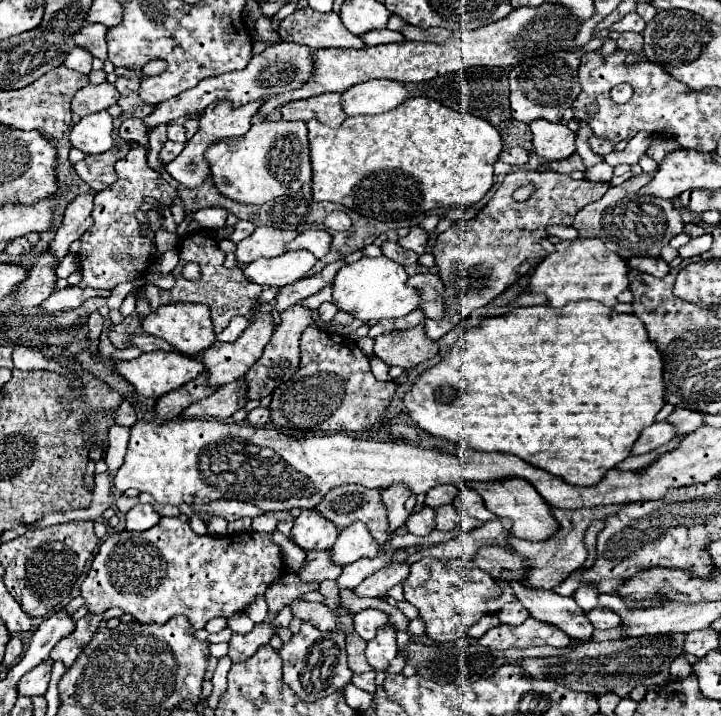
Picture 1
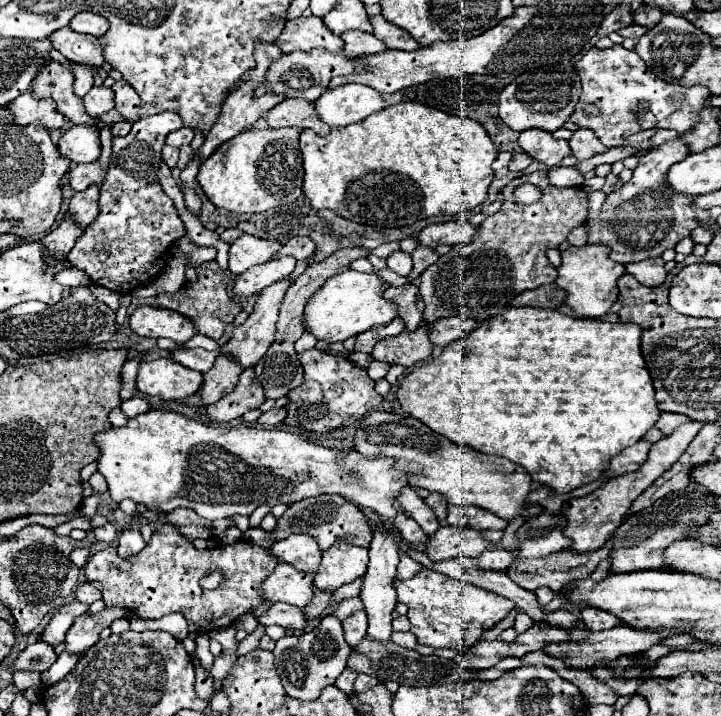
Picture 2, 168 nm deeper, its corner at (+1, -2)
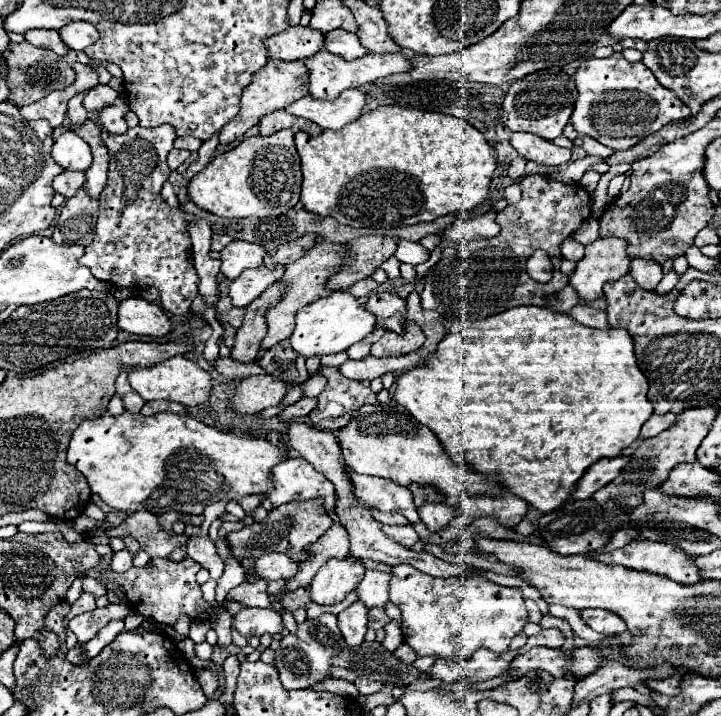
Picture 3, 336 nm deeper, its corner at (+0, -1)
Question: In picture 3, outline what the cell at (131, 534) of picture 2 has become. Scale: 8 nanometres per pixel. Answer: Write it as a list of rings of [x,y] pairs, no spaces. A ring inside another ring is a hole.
[[[121,550],[121,552],[117,552],[117,554],[113,554],[113,560],[111,560],[111,570],[113,572],[119,572],[119,574],[123,574],[123,572],[127,572],[131,566],[133,566],[133,562],[131,562],[133,558],[131,558],[131,554],[127,552],[127,550]]]

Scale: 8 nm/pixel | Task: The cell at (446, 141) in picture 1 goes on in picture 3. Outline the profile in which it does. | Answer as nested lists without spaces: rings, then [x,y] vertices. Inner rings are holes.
[[[379,106],[373,112],[361,114],[341,130],[323,130],[315,138],[297,132],[295,146],[303,172],[303,206],[309,212],[331,216],[339,224],[355,228],[399,228],[431,222],[457,210],[473,210],[489,196],[489,186],[497,168],[493,148],[471,124],[455,116],[403,106]]]

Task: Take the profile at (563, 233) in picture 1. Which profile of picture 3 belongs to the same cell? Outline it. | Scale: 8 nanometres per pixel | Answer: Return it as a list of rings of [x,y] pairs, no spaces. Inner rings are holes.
[[[587,218],[587,222],[583,222],[583,226],[579,226],[579,230],[573,234],[573,238],[581,244],[591,244],[593,240],[599,238],[599,222],[595,218]]]

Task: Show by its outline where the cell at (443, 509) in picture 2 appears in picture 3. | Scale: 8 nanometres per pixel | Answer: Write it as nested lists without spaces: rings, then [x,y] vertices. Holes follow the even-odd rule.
[[[423,504],[419,508],[421,522],[427,526],[431,532],[441,532],[449,526],[453,518],[453,508],[447,504]]]

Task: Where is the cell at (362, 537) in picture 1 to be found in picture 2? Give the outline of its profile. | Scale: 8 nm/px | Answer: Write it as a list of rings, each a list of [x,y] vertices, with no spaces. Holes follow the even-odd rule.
[[[340,539],[330,547],[330,551],[324,551],[322,563],[318,567],[318,575],[314,579],[314,585],[318,589],[338,589],[344,583],[354,581],[356,577],[366,573],[368,565],[368,549],[366,547],[354,547],[346,539]]]

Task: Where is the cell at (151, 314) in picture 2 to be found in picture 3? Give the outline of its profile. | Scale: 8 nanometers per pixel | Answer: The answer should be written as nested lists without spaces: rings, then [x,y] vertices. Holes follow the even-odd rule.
[[[131,296],[119,302],[119,328],[131,334],[159,338],[171,332],[171,320],[157,304]]]

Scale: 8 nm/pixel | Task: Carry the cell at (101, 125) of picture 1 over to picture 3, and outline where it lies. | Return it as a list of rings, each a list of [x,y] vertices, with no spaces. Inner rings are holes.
[[[63,132],[53,144],[53,160],[63,170],[85,172],[91,166],[91,148],[75,132]]]

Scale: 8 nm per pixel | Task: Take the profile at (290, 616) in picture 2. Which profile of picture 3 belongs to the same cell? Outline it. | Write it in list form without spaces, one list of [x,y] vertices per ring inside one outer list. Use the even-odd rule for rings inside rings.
[[[243,608],[233,616],[231,628],[235,628],[243,638],[251,638],[263,634],[275,636],[281,632],[283,624],[281,614],[275,614],[271,608]]]

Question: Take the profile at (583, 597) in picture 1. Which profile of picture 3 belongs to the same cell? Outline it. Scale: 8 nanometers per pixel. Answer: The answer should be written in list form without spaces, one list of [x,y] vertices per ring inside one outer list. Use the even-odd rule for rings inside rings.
[[[631,540],[627,546],[597,556],[599,562],[619,564],[631,570],[645,570],[673,578],[679,584],[699,582],[699,572],[691,566],[691,556],[675,550],[669,542]]]

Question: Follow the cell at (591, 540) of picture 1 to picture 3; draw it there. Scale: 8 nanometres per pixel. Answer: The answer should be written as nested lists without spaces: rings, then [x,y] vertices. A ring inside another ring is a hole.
[[[545,614],[541,618],[539,625],[543,629],[558,628],[562,631],[566,638],[565,644],[561,647],[562,650],[569,652],[575,647],[573,639],[574,633],[566,620],[552,616],[550,614]]]

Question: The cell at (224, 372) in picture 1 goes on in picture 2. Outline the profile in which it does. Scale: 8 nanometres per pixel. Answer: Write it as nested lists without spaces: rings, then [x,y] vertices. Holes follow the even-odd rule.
[[[282,279],[278,283],[272,283],[270,287],[266,287],[256,305],[254,305],[254,311],[250,313],[250,317],[234,329],[234,335],[228,339],[228,343],[224,343],[220,347],[220,355],[228,355],[232,357],[236,363],[240,363],[242,369],[250,369],[258,363],[258,359],[268,351],[270,343],[274,341],[274,331],[276,331],[276,321],[278,321],[278,309],[280,309],[280,303],[282,303],[282,297],[286,293],[286,289],[290,287],[290,281],[288,279]]]

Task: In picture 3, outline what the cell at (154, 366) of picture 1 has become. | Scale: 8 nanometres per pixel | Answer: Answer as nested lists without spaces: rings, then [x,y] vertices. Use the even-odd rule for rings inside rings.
[[[173,356],[171,360],[159,362],[151,370],[131,370],[127,376],[131,388],[145,400],[175,400],[185,406],[199,406],[209,400],[211,396],[211,374],[205,372],[197,362],[185,358],[185,356]]]

